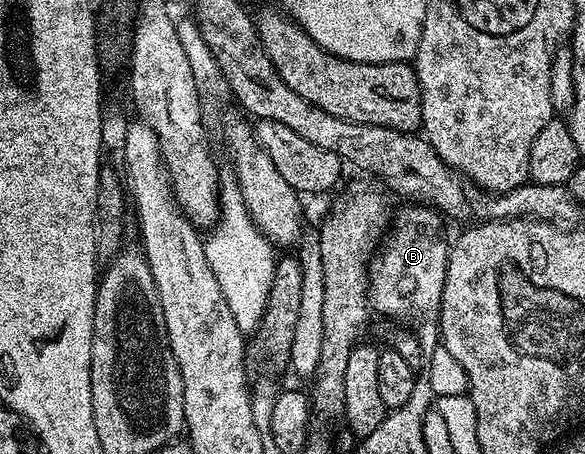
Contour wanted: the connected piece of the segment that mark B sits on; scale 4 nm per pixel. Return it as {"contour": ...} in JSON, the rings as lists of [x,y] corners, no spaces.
{"contour":[[[405,205],[409,206],[395,214],[391,229],[369,263],[369,300],[376,313],[378,310],[381,314],[413,322],[412,329],[421,345],[422,355],[430,356],[441,346],[439,315],[451,242],[441,235],[443,218],[432,206]]]}

